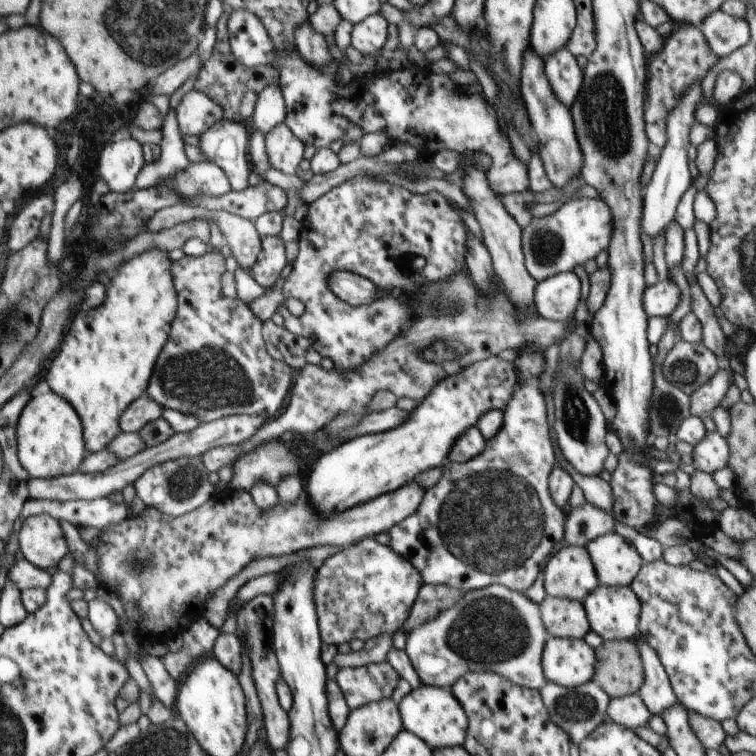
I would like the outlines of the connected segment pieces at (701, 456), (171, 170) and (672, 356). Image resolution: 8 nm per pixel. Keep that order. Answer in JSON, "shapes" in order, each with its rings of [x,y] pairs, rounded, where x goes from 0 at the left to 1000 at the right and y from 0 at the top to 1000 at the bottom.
{"shapes":[[[[935,571],[934,577],[917,590],[918,619],[943,627],[964,612],[964,587],[950,571]]],[[[230,144],[224,146],[212,171],[213,193],[212,209],[204,214],[193,216],[183,229],[179,246],[172,253],[205,247],[230,237],[238,226],[245,226],[254,216],[243,200],[243,188]]],[[[897,451],[877,476],[881,503],[913,524],[950,492],[955,481],[931,452]]]]}

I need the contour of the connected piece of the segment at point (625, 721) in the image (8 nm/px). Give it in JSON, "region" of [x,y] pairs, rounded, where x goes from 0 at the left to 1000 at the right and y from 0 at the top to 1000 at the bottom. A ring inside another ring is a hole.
{"region":[[[845,917],[806,926],[803,950],[831,964],[837,966],[844,960],[857,962],[860,946]]]}

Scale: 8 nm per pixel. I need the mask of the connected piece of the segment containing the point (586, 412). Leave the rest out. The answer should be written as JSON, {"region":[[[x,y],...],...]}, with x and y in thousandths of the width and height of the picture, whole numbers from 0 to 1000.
{"region":[[[753,480],[751,485],[745,485],[742,500],[731,519],[734,569],[737,587],[750,612],[772,630],[791,631],[799,622],[799,608],[807,601],[802,591],[803,553],[784,521],[772,513],[772,501],[766,492],[766,484],[759,485],[758,480]]]}

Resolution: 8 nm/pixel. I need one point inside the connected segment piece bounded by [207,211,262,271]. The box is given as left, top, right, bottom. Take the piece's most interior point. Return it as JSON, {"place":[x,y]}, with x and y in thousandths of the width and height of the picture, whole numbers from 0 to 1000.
{"place":[320,312]}

